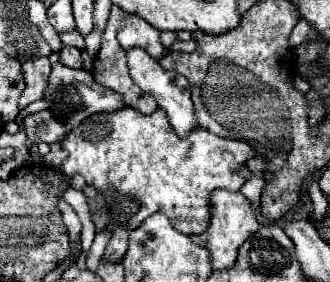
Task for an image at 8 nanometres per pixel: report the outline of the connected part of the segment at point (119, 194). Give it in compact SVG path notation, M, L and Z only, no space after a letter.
M133 107L85 119L65 137L61 147L69 153L61 163L63 175L73 177L79 173L87 185L93 185L97 193L109 201L111 207L115 207L123 197L139 203L137 213L119 217L121 225L135 229L149 215L161 211L169 217L173 227L185 235L207 229L209 191L217 187L239 191L245 179L241 179L235 169L253 155L249 143L221 139L201 127L197 127L191 137L179 139L171 129L165 111L157 109L151 115L143 115Z

